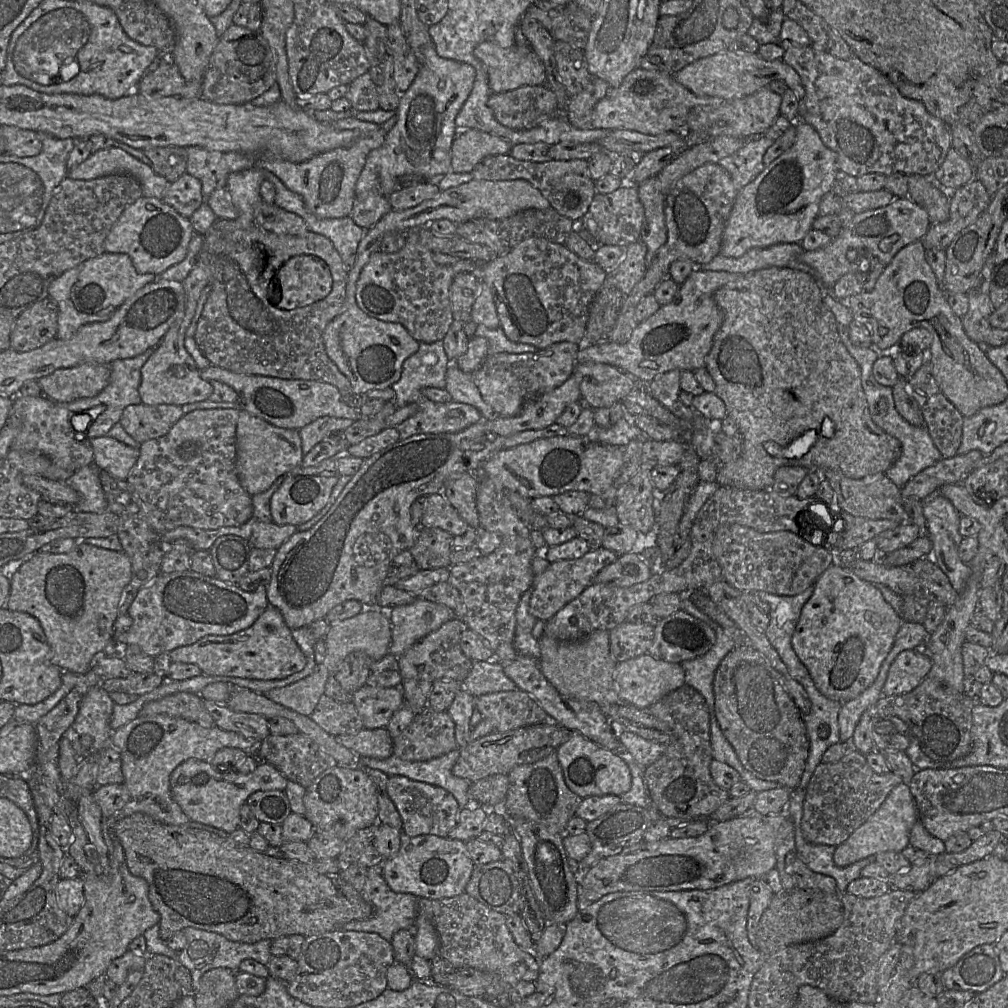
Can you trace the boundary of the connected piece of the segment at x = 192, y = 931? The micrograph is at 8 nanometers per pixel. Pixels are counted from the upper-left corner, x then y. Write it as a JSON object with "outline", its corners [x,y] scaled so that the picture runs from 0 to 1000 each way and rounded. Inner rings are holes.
{"outline":[[[184,921],[180,924],[184,927],[187,939],[176,946],[178,957],[186,960],[190,966],[190,979],[193,983],[196,980],[200,968],[210,961],[225,960],[235,963],[237,957],[242,952],[252,952],[261,957],[265,957],[269,950],[270,933],[264,932],[254,936],[239,936],[226,933],[222,929],[195,921]]]}

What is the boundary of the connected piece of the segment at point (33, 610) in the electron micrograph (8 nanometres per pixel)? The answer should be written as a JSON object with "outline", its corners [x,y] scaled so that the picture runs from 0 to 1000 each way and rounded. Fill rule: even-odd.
{"outline":[[[82,538],[66,549],[37,548],[23,557],[10,572],[10,589],[5,603],[35,612],[50,641],[52,658],[63,666],[83,669],[98,651],[103,648],[115,650],[120,646],[120,641],[112,636],[112,625],[121,588],[130,573],[130,557],[122,547],[106,546]]]}

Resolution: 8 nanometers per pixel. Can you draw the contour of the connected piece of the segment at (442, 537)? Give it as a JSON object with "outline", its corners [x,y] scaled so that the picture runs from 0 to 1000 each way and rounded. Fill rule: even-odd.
{"outline":[[[418,524],[412,540],[406,545],[417,564],[446,563],[449,531],[437,524]]]}

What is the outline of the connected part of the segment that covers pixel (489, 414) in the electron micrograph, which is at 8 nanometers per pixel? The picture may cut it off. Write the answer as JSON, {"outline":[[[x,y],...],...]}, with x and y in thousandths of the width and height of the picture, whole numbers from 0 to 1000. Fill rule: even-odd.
{"outline":[[[447,357],[442,369],[442,383],[449,399],[460,400],[470,403],[481,415],[490,415],[492,412],[478,394],[473,385],[471,373],[468,370],[459,369],[452,361],[452,357]]]}

